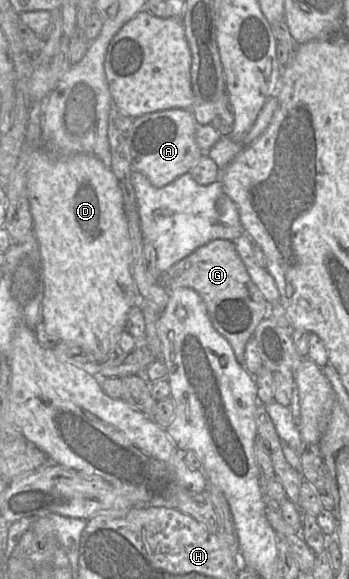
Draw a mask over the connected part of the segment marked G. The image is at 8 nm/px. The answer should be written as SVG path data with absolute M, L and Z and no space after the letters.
M216 239L199 247L163 275L163 285L168 290L188 287L201 296L212 325L229 342L237 362L246 370L246 344L259 323L268 316L270 304L251 280L234 242Z

